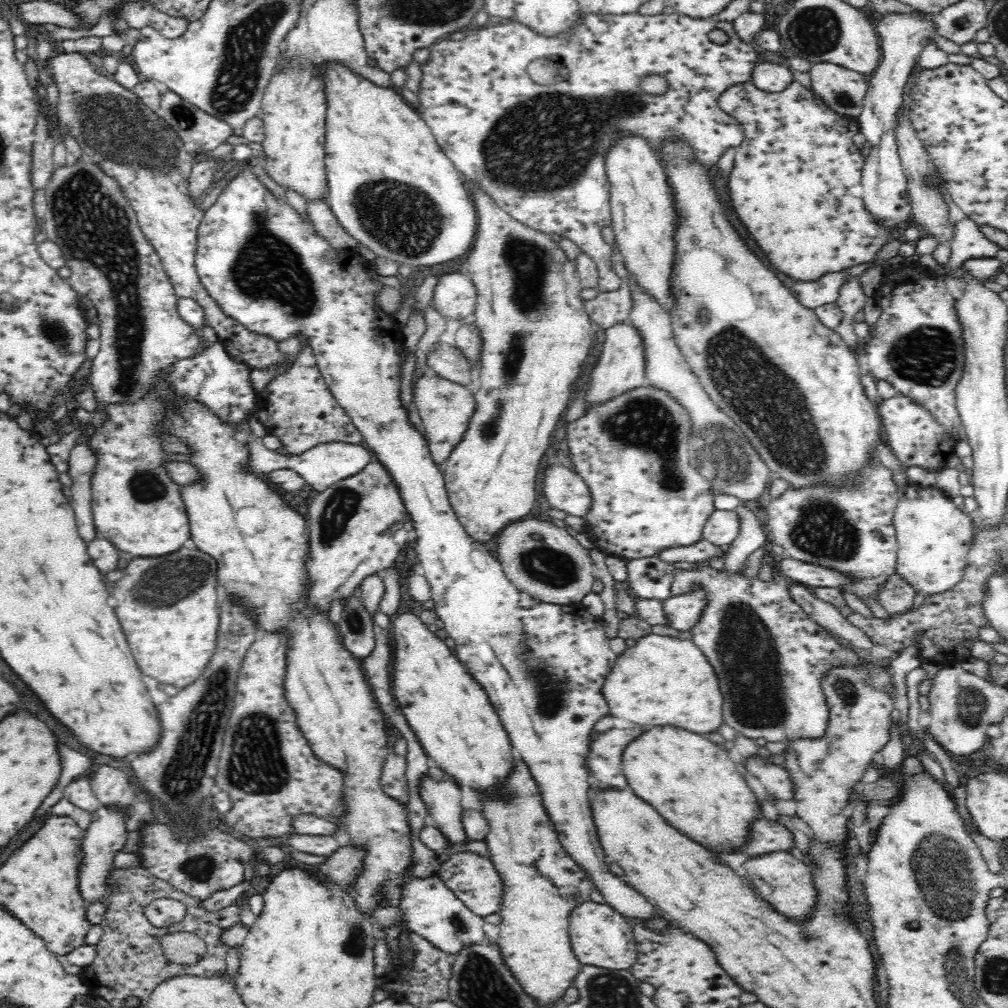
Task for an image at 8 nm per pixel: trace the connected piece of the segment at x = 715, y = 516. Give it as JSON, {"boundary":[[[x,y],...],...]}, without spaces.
{"boundary":[[[718,510],[705,520],[701,539],[707,540],[714,546],[726,548],[738,534],[738,519],[735,511]]]}

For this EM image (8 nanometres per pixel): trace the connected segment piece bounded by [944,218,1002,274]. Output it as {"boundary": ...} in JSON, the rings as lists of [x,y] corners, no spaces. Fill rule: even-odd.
{"boundary":[[[970,218],[962,219],[953,226],[951,238],[952,254],[944,266],[948,266],[948,274],[972,258],[994,258],[1000,244],[988,240],[980,231],[979,224]]]}

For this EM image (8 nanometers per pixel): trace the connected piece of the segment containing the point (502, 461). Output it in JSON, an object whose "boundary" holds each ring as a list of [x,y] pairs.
{"boundary":[[[471,188],[469,192],[473,196],[474,204],[477,206],[478,215],[478,228],[477,238],[470,248],[470,252],[462,259],[454,261],[452,264],[446,263],[442,268],[442,272],[456,272],[460,271],[468,275],[473,281],[476,288],[477,298],[475,306],[476,324],[482,332],[482,339],[484,339],[484,346],[482,346],[484,353],[482,358],[482,367],[480,370],[480,384],[474,397],[474,410],[470,415],[468,428],[462,434],[462,438],[458,444],[454,445],[452,452],[448,455],[442,467],[443,475],[445,478],[445,489],[447,490],[450,504],[461,521],[462,526],[469,535],[480,542],[488,542],[493,539],[508,523],[519,521],[532,510],[534,502],[536,501],[536,474],[538,472],[538,465],[550,444],[549,438],[555,431],[555,427],[560,420],[560,414],[566,412],[568,406],[571,404],[573,395],[570,391],[572,384],[580,378],[584,362],[590,354],[590,346],[592,346],[592,338],[594,333],[592,331],[592,322],[586,311],[585,301],[582,300],[582,283],[580,275],[578,275],[577,262],[566,255],[566,251],[558,242],[554,242],[550,234],[536,230],[526,224],[518,223],[517,220],[510,216],[505,210],[498,207],[494,200],[490,199],[483,192],[478,191],[478,188]]]}

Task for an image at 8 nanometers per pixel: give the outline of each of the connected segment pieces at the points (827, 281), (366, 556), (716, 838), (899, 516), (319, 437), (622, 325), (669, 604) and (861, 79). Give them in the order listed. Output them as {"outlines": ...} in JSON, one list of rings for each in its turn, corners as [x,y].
{"outlines":[[[[850,269],[830,271],[812,280],[798,280],[792,284],[793,292],[802,305],[815,310],[822,304],[837,302],[843,277],[848,275]]],[[[373,460],[362,472],[340,480],[326,487],[310,502],[306,519],[307,551],[303,560],[306,580],[303,581],[302,603],[310,610],[310,615],[328,616],[334,602],[344,603],[359,593],[361,582],[394,565],[400,550],[408,542],[416,539],[416,529],[410,513],[402,499],[401,488],[392,473],[380,460]]],[[[654,726],[642,732],[624,748],[622,766],[628,784],[640,798],[658,808],[674,828],[700,844],[708,846],[714,842],[720,848],[738,846],[746,840],[748,825],[760,816],[758,798],[730,756],[708,738],[684,728]]],[[[904,488],[892,522],[897,540],[895,571],[900,577],[906,579],[916,589],[916,592],[925,594],[925,596],[938,594],[952,588],[962,580],[974,528],[968,513],[958,508],[951,497],[946,496],[938,488]]],[[[302,349],[290,369],[272,378],[258,392],[260,402],[256,405],[255,416],[268,435],[278,438],[282,444],[280,451],[286,455],[302,454],[318,443],[340,441],[358,444],[364,441],[353,420],[328,390],[310,350]]],[[[619,321],[618,324],[606,329],[605,335],[599,361],[589,376],[585,396],[587,407],[592,403],[601,403],[610,397],[618,396],[627,390],[649,384],[646,378],[645,340],[642,339],[638,328],[629,322]]],[[[698,588],[697,591],[689,594],[671,596],[661,601],[661,607],[665,614],[663,624],[666,627],[682,634],[689,633],[698,622],[702,609],[705,607],[703,591]]],[[[820,62],[810,67],[811,88],[831,112],[857,117],[863,110],[868,79],[862,73]]]]}

